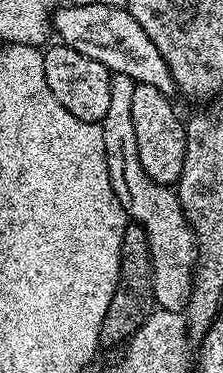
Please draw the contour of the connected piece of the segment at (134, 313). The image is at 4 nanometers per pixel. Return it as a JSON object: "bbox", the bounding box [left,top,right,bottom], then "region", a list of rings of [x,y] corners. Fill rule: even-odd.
{"bbox":[99,222,156,348],"region":[[[128,222],[125,233],[121,237],[121,257],[119,258],[119,280],[113,293],[113,301],[109,301],[109,309],[105,309],[105,321],[101,321],[99,342],[104,348],[126,344],[151,312],[156,310],[153,297],[153,281],[151,280],[151,254],[149,241],[145,237],[145,229],[141,225]]]}

